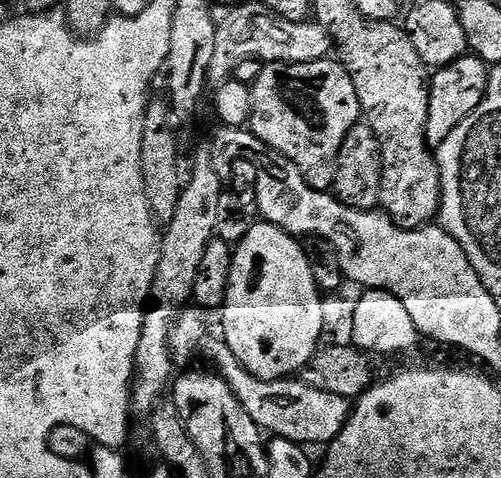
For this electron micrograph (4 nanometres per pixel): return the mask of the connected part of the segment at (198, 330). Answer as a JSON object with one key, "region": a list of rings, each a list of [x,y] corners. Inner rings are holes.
{"region":[[[185,310],[178,315],[173,323],[173,333],[169,339],[169,352],[173,356],[174,365],[189,366],[193,359],[202,352],[213,359],[212,367],[217,375],[225,379],[227,386],[239,398],[239,406],[247,410],[251,422],[260,428],[262,433],[278,440],[286,440],[292,444],[310,446],[309,444],[322,444],[328,446],[336,440],[345,428],[351,415],[350,401],[344,400],[337,394],[327,394],[325,390],[315,390],[302,383],[299,378],[286,378],[283,380],[260,380],[251,375],[231,354],[224,339],[212,340],[209,337],[209,328],[200,311]],[[201,315],[201,316],[200,316]],[[270,432],[270,433],[269,433]]]}

